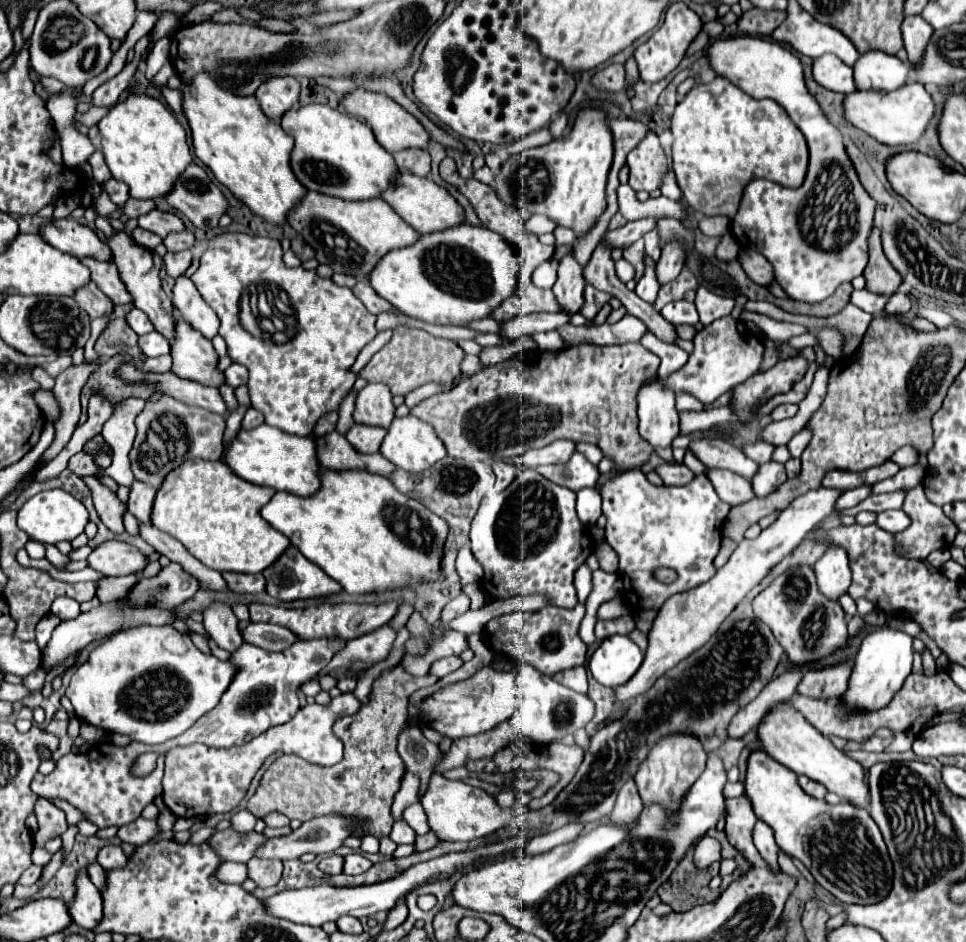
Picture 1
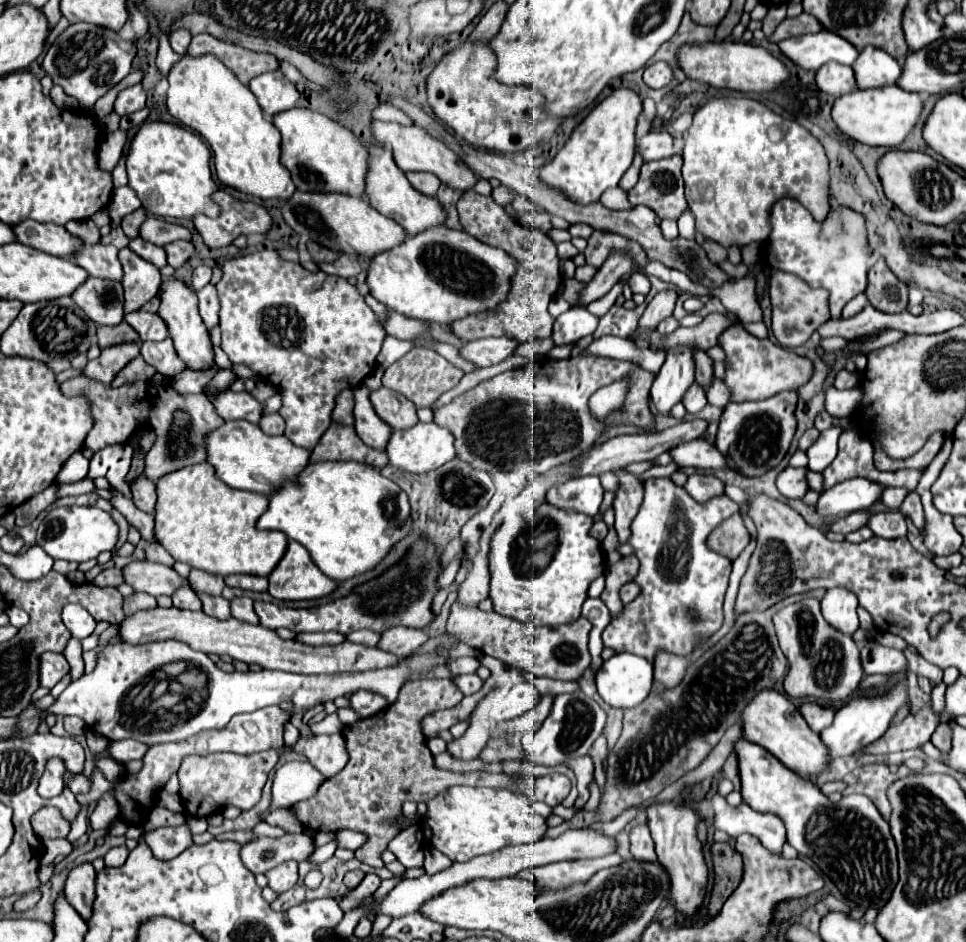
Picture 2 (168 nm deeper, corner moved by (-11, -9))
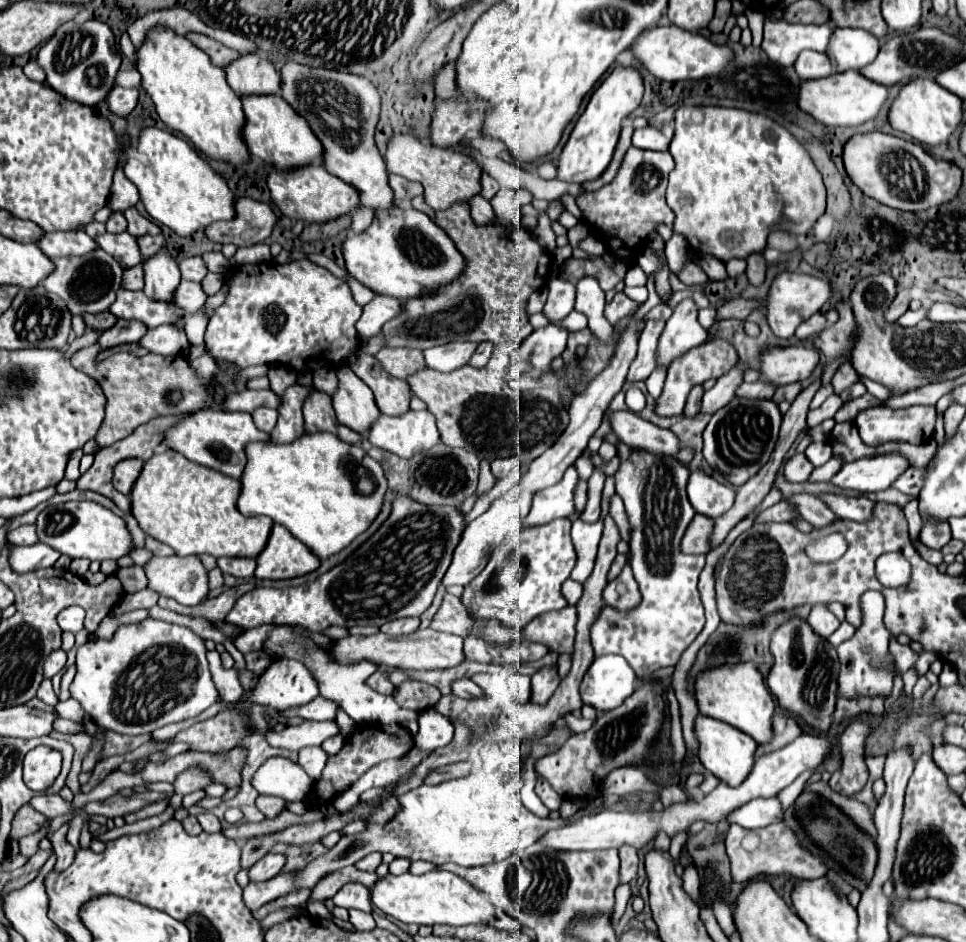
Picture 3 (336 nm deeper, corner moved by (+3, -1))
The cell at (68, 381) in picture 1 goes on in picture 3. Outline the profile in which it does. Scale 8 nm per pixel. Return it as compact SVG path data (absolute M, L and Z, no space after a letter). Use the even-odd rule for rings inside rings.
M118 318L118 322L102 332L100 336L100 346L102 348L110 348L110 346L118 346L118 344L130 344L130 342L138 342L144 334L146 334L146 326L138 320L124 320L124 318Z

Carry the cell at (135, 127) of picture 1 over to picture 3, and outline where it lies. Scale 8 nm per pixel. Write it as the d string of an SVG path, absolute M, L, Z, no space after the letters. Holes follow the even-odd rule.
M142 130L138 150L126 160L124 172L138 186L146 212L180 238L190 238L194 232L206 230L212 222L232 220L236 214L236 194L228 188L226 180L190 142L166 130Z

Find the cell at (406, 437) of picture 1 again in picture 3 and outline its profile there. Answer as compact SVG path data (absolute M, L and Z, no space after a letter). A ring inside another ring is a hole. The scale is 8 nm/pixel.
M408 410L402 416L380 414L368 430L368 440L374 446L394 452L402 458L428 450L430 446L438 444L438 438L436 420L428 410Z

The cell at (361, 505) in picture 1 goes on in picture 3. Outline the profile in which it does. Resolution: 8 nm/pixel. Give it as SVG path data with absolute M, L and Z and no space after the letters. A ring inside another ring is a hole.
M304 432L290 444L278 444L272 438L268 442L250 442L246 444L246 458L248 462L240 478L242 490L236 502L238 510L244 516L270 516L274 522L286 526L318 558L328 558L346 548L372 524L382 508L386 492L386 478L382 466L374 458L370 458L360 446L346 444L334 434Z

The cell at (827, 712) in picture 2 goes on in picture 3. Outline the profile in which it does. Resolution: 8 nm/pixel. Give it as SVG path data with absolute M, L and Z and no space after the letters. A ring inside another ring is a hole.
M776 708L774 720L772 720L772 740L758 744L754 758L760 758L764 754L770 754L774 750L780 750L782 746L786 746L788 742L792 742L794 738L798 738L802 734L796 718L792 714L786 714L784 710Z

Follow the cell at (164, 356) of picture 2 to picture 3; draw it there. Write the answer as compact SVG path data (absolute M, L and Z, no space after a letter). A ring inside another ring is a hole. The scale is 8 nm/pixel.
M166 324L166 326L158 326L158 328L150 328L146 332L146 336L140 340L140 344L144 348L148 348L154 354L182 354L190 344L186 338L186 332L174 324Z

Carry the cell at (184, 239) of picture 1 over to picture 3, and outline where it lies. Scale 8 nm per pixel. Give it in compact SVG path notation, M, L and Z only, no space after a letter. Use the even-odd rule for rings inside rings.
M158 234L158 236L140 236L136 242L140 246L142 256L150 258L150 256L154 256L164 246L164 236L162 234Z

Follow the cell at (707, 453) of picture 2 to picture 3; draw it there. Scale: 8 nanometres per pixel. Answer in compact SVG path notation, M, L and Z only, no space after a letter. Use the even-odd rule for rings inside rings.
M630 410L610 412L608 422L612 432L616 432L622 442L634 448L650 450L652 454L676 454L678 452L678 438L664 428L658 428Z

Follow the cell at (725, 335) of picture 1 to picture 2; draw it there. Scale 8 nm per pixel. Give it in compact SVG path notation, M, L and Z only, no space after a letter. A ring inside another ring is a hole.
M738 320L718 336L718 346L726 352L724 384L730 390L730 402L760 400L784 390L798 390L798 386L802 386L812 374L812 362L808 358L776 346L770 340L752 336Z

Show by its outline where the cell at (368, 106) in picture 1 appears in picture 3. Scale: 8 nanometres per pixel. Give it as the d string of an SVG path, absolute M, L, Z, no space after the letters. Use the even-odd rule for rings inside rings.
M398 134L390 140L388 150L386 150L386 164L388 164L390 172L400 174L412 182L420 182L424 186L424 200L434 210L446 210L456 202L468 204L472 200L472 196L480 194L482 170L472 158L468 158L456 150L432 148L406 134Z

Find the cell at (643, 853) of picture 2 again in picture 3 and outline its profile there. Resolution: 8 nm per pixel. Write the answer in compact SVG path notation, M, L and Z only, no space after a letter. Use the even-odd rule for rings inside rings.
M630 846L620 848L620 884L628 884L636 878L638 872L638 852L630 850Z

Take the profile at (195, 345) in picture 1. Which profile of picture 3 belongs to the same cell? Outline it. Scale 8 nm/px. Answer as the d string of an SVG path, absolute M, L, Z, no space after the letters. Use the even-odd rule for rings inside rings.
M162 248L158 254L142 262L142 270L146 282L144 292L154 300L172 302L174 290L180 282L180 270L174 256L166 248Z

